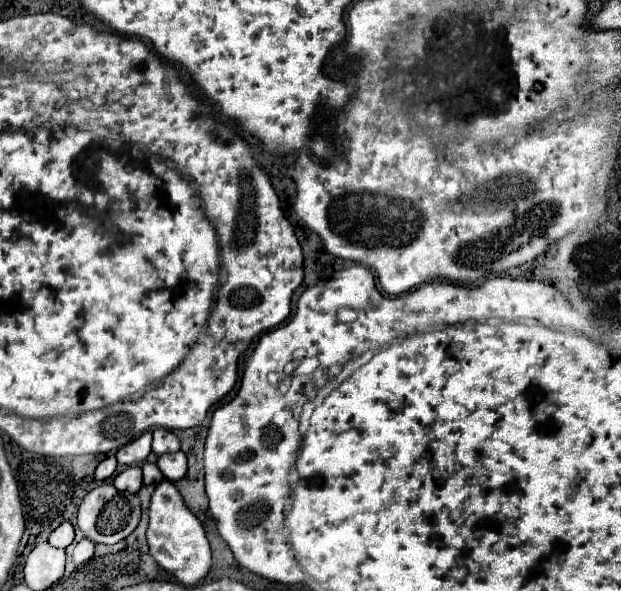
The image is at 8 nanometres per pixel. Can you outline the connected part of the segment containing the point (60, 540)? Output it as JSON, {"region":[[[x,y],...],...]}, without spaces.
{"region":[[[64,521],[64,523],[62,523],[58,529],[54,529],[54,531],[50,533],[50,537],[48,537],[48,543],[50,543],[52,547],[62,547],[62,549],[66,549],[72,541],[74,541],[74,527],[72,527],[70,521]]]}

